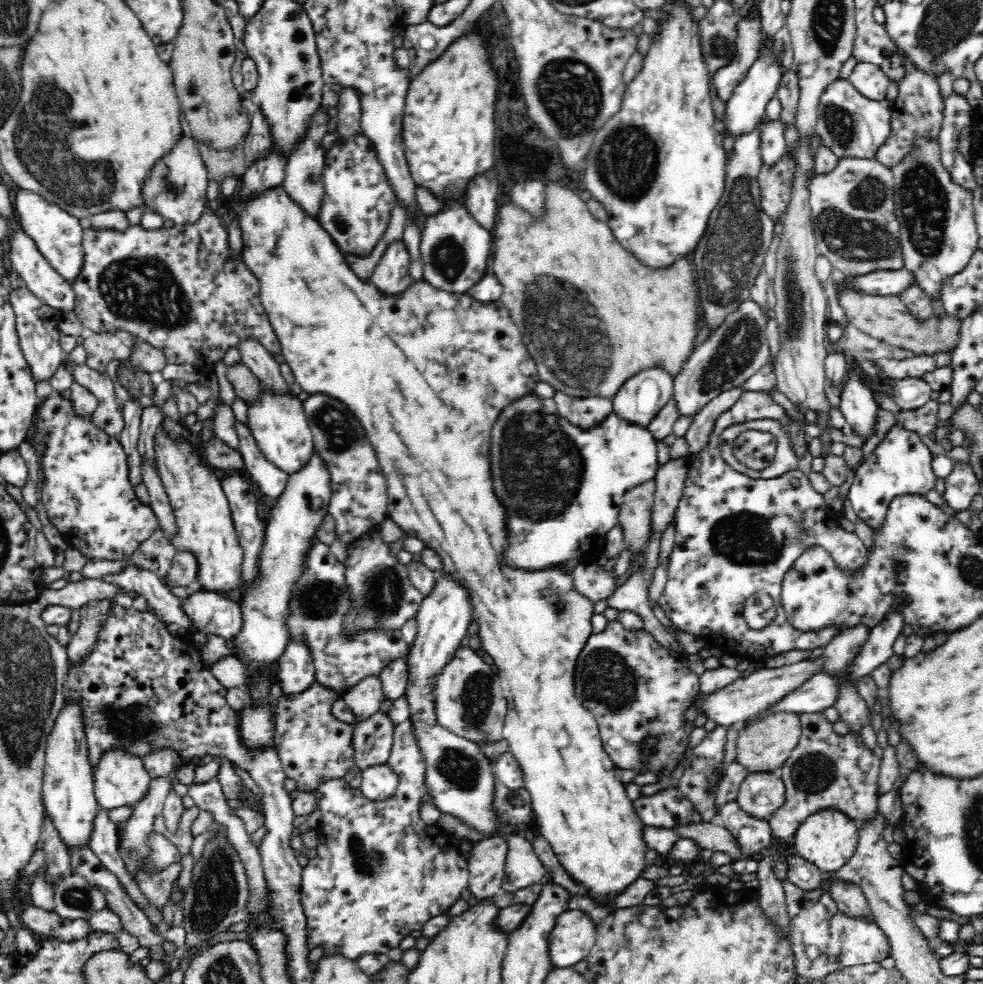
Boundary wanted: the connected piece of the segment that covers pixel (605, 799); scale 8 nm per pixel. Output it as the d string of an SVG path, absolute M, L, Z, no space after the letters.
M283 184L270 186L266 190L254 192L252 198L239 198L240 228L242 229L243 250L240 254L247 269L254 274L259 281L260 300L265 308L266 315L270 319L274 331L281 344L281 353L285 361L303 390L309 394L322 393L332 398L340 399L356 415L366 431L370 444L374 447L378 462L382 467L388 484L387 507L388 517L402 529L407 539L423 541L424 548L433 548L443 560L443 568L446 572L457 574L465 587L470 588L469 599L473 602L473 618L478 623L478 636L481 639L481 652L499 668L499 677L502 684L505 700L508 700L505 724L503 725L503 738L509 742L510 753L514 755L518 765L522 768L524 788L531 796L531 808L533 820L539 826L539 834L544 837L552 847L562 869L566 870L568 876L586 889L586 895L592 897L598 905L606 907L608 914L615 913L620 909L615 905L615 898L625 893L633 882L636 882L642 872L646 870L646 850L649 846L645 841L646 825L638 816L633 800L628 798L626 787L620 781L617 767L612 763L609 755L604 751L602 739L599 735L599 725L595 717L588 711L582 702L578 702L577 694L574 692L575 666L578 656L586 644L586 640L592 634L591 618L594 616L594 603L574 590L571 573L564 570L564 566L558 569L546 569L542 572L526 573L520 569L506 568L502 565L502 550L508 546L506 541L506 511L502 510L502 504L494 496L492 490L492 478L490 478L491 430L500 413L512 402L526 395L536 395L535 388L541 381L538 374L537 364L528 351L527 344L523 342L518 326L514 324L511 314L501 299L494 302L480 302L466 293L453 293L446 290L438 290L423 279L414 281L413 284L398 294L384 294L369 281L360 279L346 260L346 253L326 232L318 218L312 217L300 207L286 192Z

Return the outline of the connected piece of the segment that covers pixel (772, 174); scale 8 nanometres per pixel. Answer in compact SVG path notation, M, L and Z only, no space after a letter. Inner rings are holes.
M784 154L773 165L764 163L758 175L760 210L776 223L783 218L790 203L790 184L792 184L794 170L796 170L796 162Z

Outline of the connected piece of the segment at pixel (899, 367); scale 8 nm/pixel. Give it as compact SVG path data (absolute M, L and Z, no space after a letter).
M918 355L904 360L894 358L882 358L874 363L884 370L884 374L897 380L909 377L921 379L926 373L933 372L938 368L933 355Z

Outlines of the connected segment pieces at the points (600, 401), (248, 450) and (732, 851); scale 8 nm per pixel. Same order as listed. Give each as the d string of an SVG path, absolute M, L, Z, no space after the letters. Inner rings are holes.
M555 390L552 399L558 414L578 426L596 426L606 414L613 411L613 399L609 397L594 395L580 398Z
M236 421L234 430L238 434L238 449L243 456L245 472L250 480L260 487L262 495L276 501L276 498L286 489L289 474L265 457L248 425Z
M717 821L704 824L692 824L692 826L678 826L675 830L681 838L691 838L701 848L710 848L710 850L716 852L726 853L734 864L740 859L751 858L750 854L743 853L737 838L734 838Z

